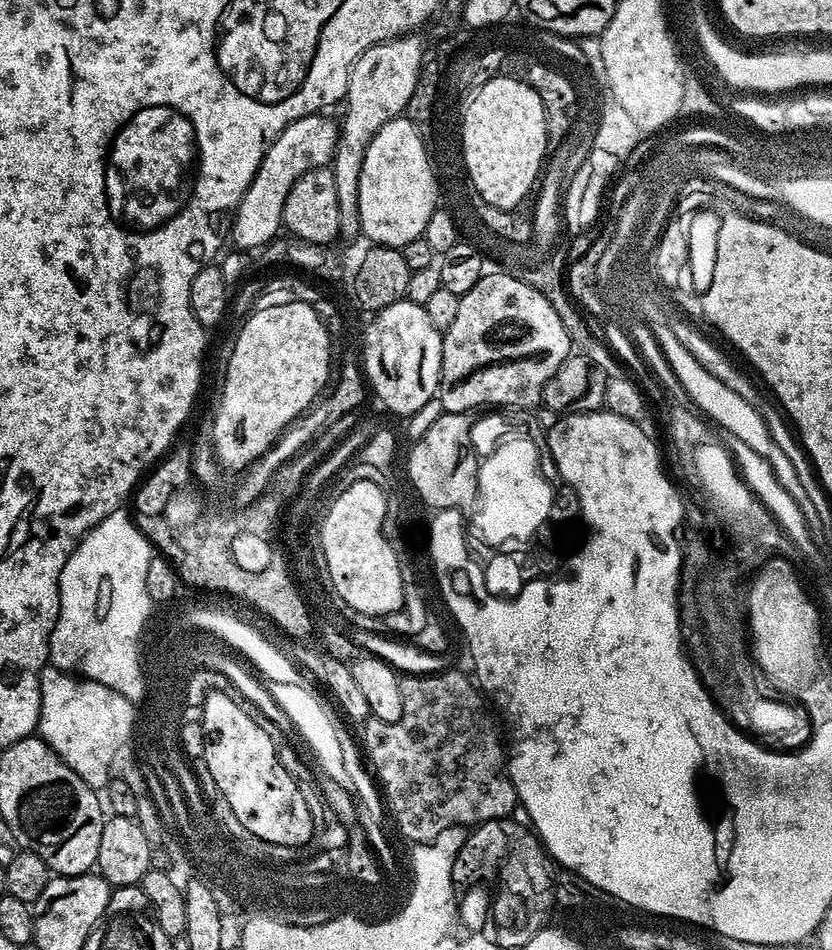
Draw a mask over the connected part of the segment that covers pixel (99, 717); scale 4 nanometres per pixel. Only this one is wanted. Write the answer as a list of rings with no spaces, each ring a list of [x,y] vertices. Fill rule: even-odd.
[[[45,667],[40,676],[40,721],[38,735],[52,747],[56,757],[82,782],[91,788],[103,789],[106,774],[106,758],[110,758],[115,744],[126,732],[130,710],[125,700],[120,700],[110,686],[102,686],[93,680],[86,680],[71,672]]]

